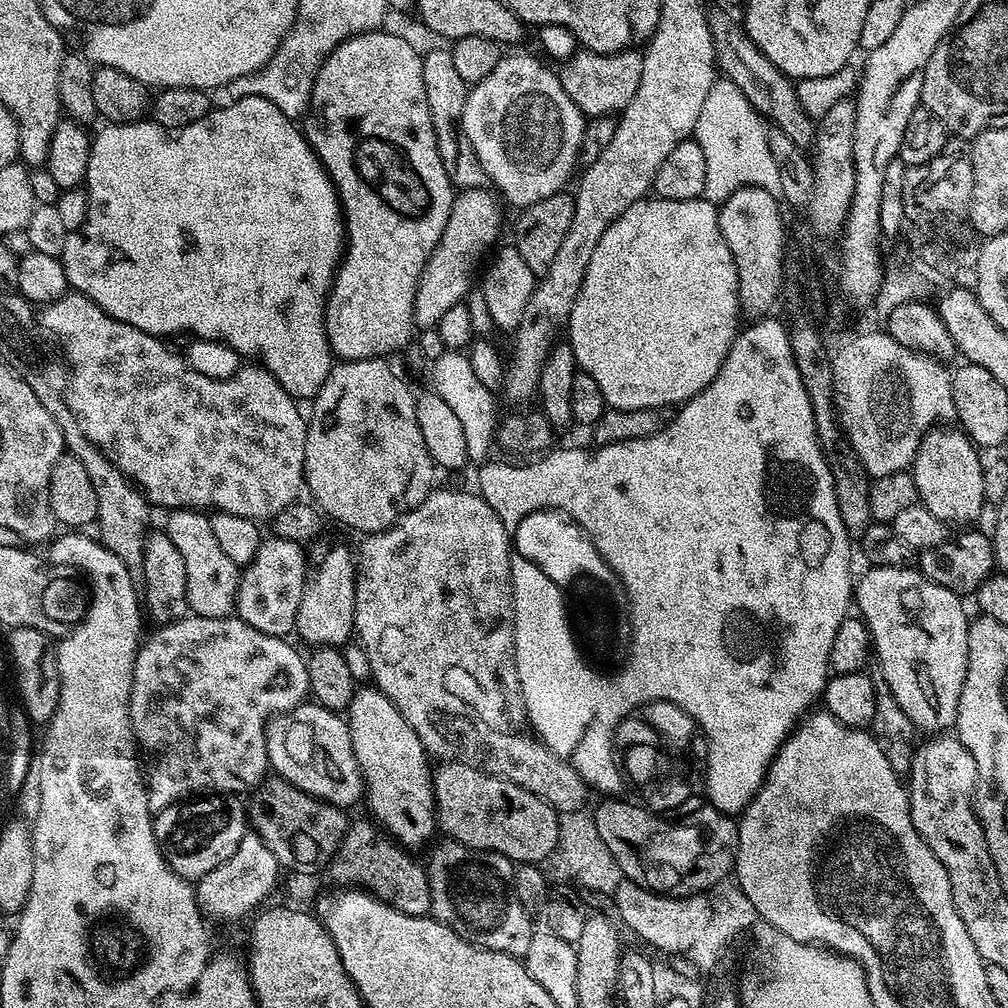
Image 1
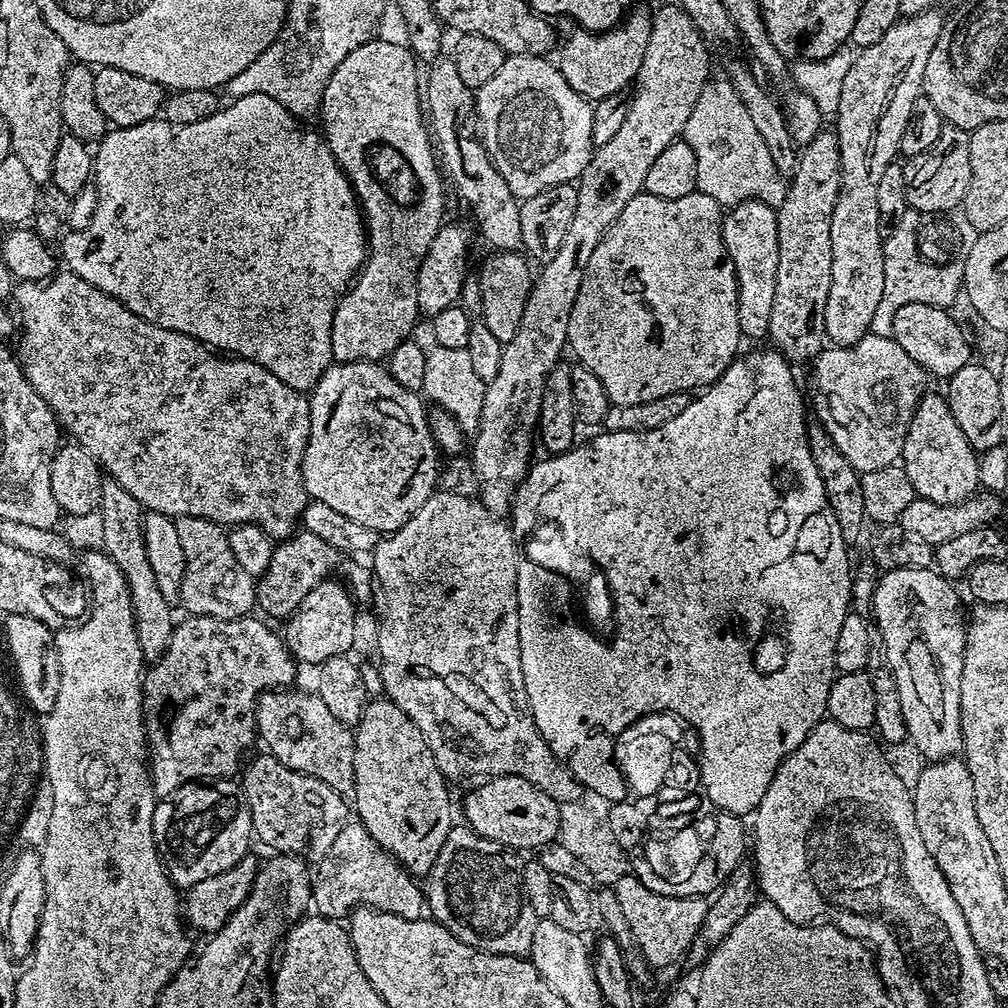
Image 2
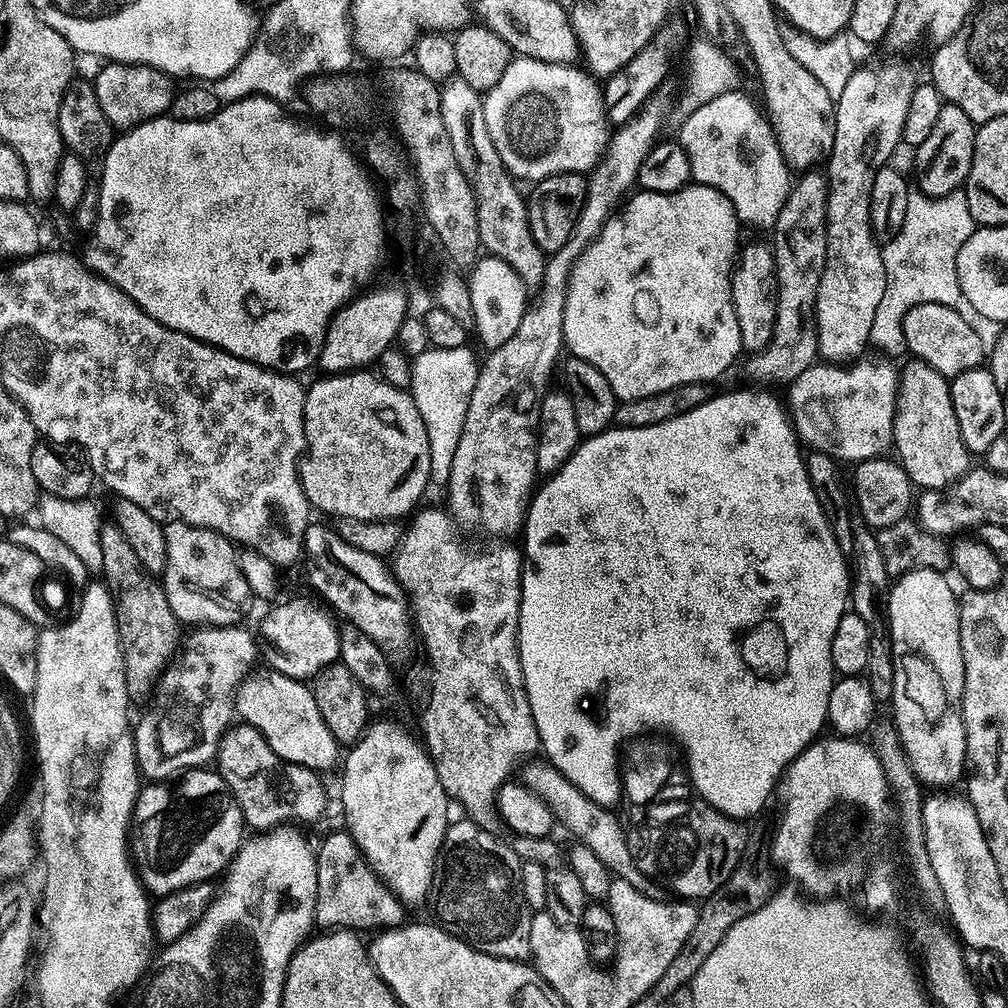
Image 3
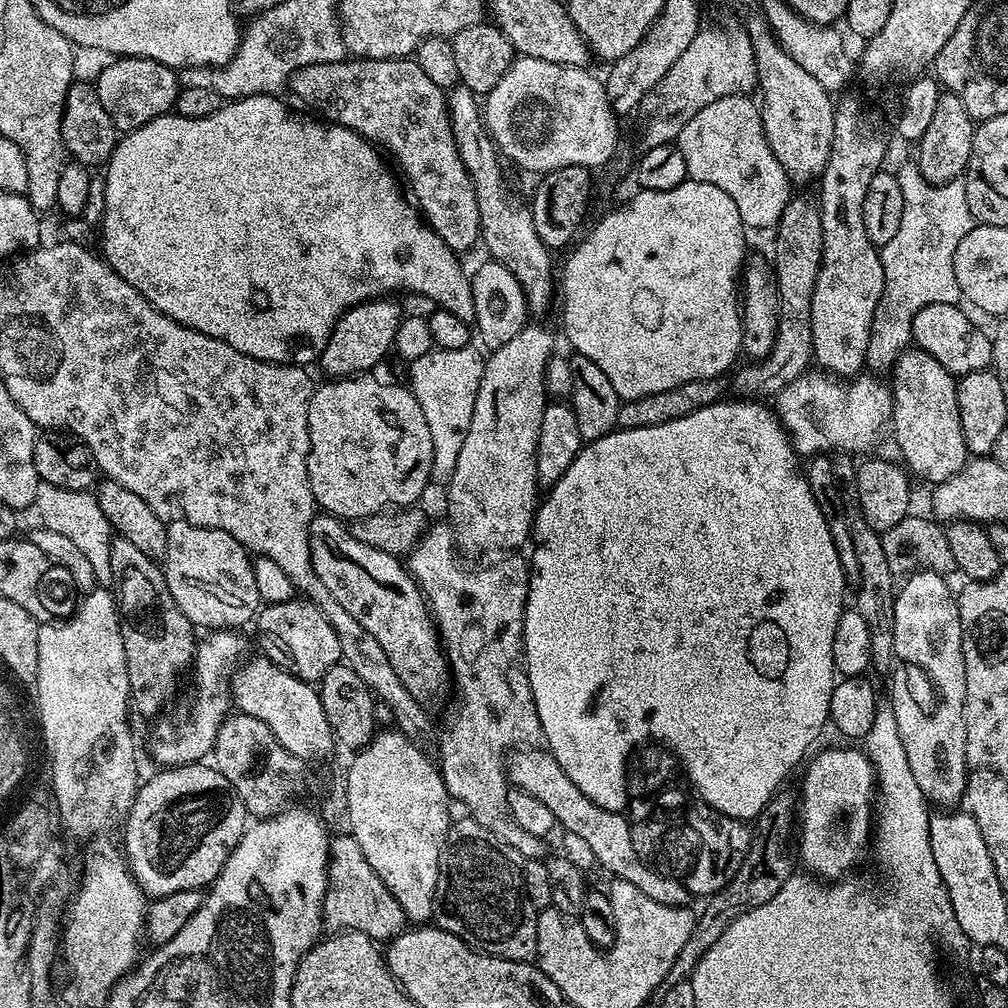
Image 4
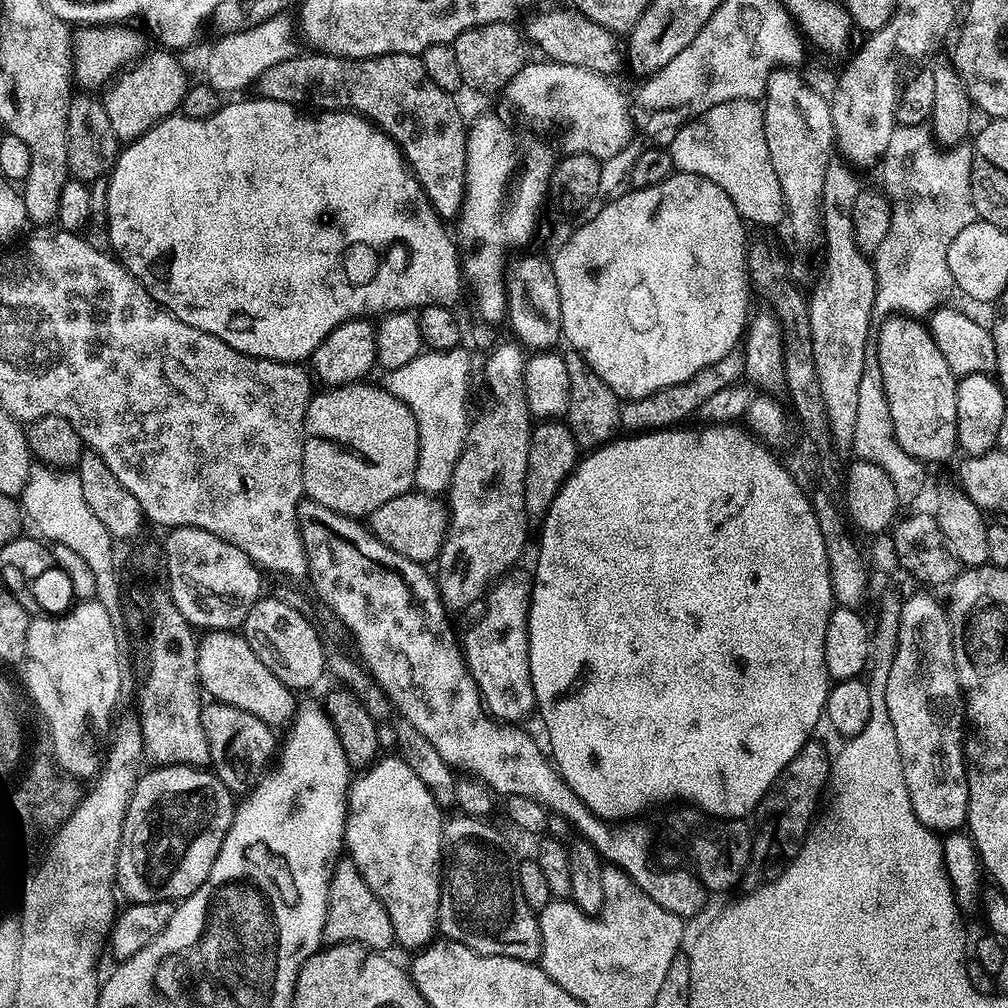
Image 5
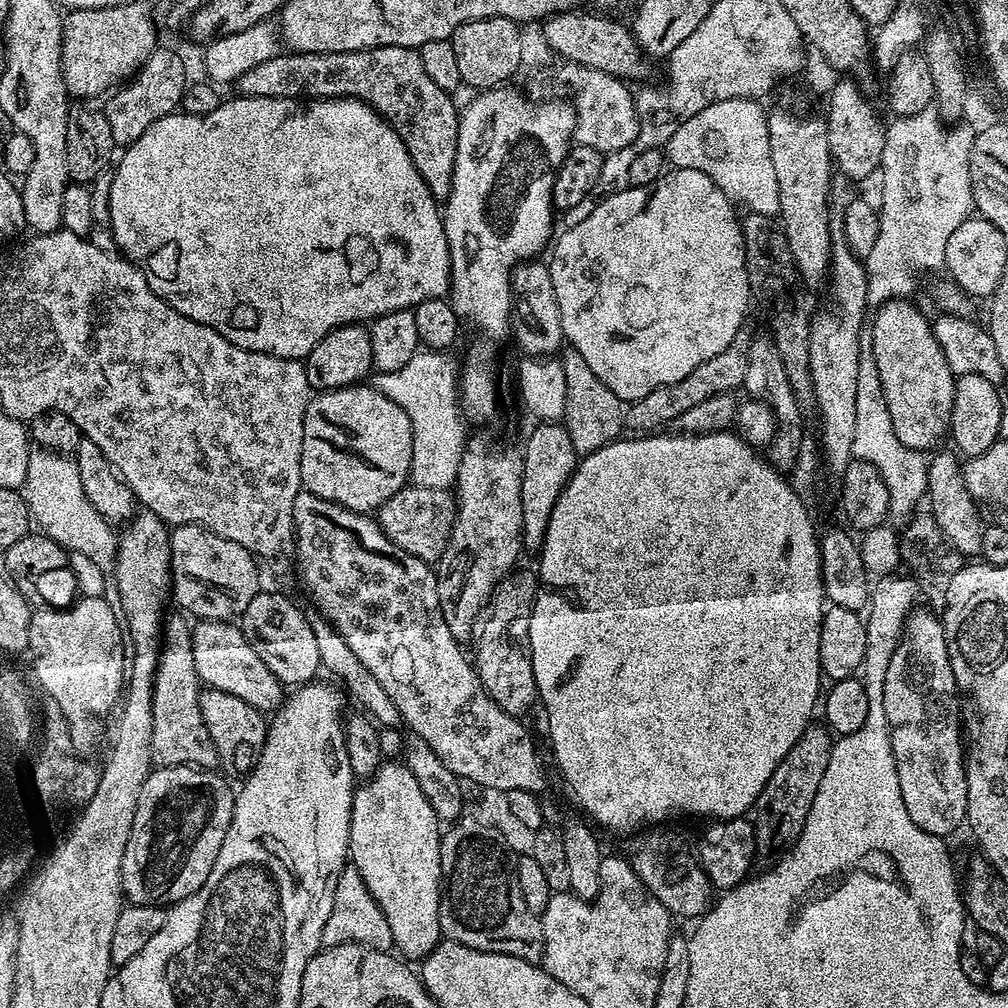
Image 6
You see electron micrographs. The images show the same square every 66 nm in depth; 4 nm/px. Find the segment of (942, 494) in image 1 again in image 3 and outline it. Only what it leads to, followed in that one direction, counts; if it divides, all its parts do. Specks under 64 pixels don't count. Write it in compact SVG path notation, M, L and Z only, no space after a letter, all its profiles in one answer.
M915 358L909 361L902 368L900 395L896 399L894 452L917 489L947 490L970 471L970 453L958 430L958 417L954 415L954 402L950 398L950 380L926 362Z

